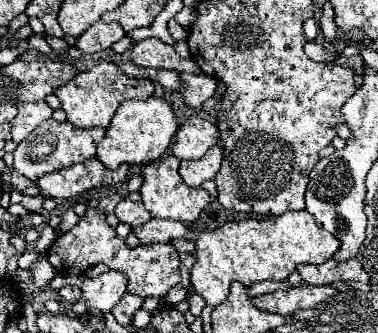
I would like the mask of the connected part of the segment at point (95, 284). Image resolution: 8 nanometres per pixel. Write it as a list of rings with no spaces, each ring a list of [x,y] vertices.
[[[107,271],[97,279],[85,275],[57,275],[49,283],[53,290],[60,289],[60,285],[77,285],[83,295],[77,303],[73,303],[73,311],[83,317],[87,311],[111,311],[117,299],[127,291],[127,277],[121,271]]]

